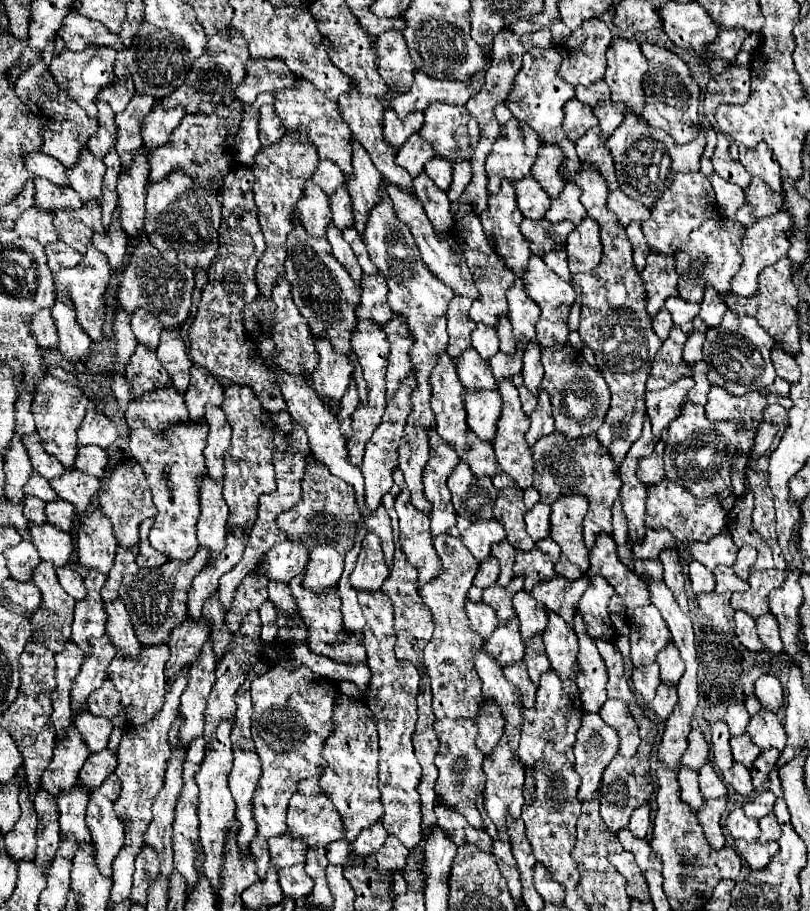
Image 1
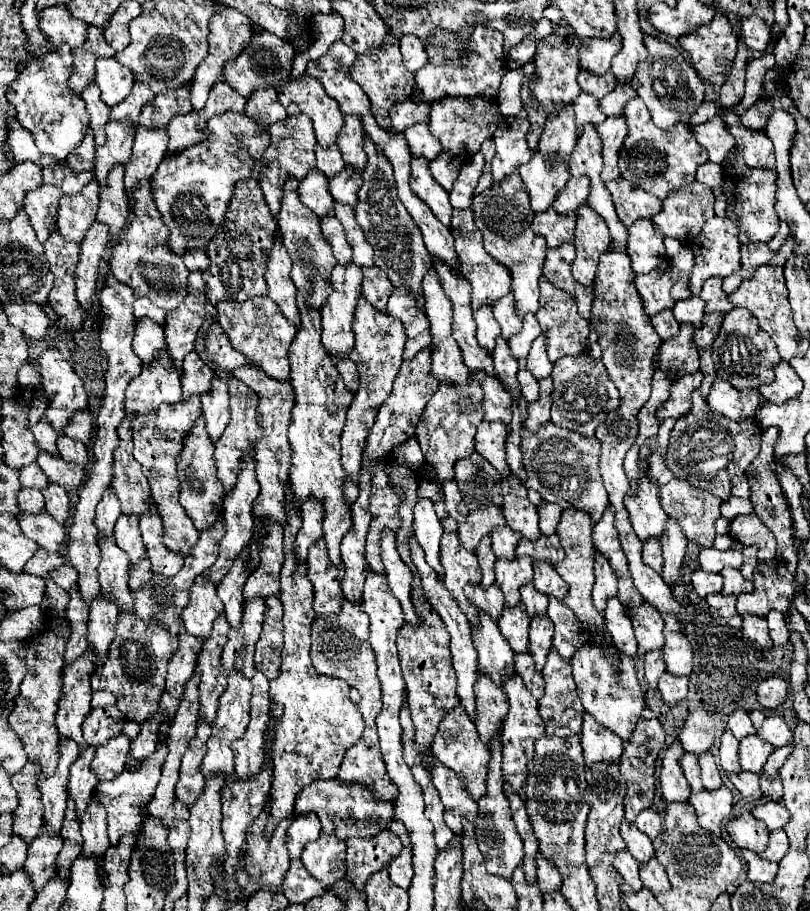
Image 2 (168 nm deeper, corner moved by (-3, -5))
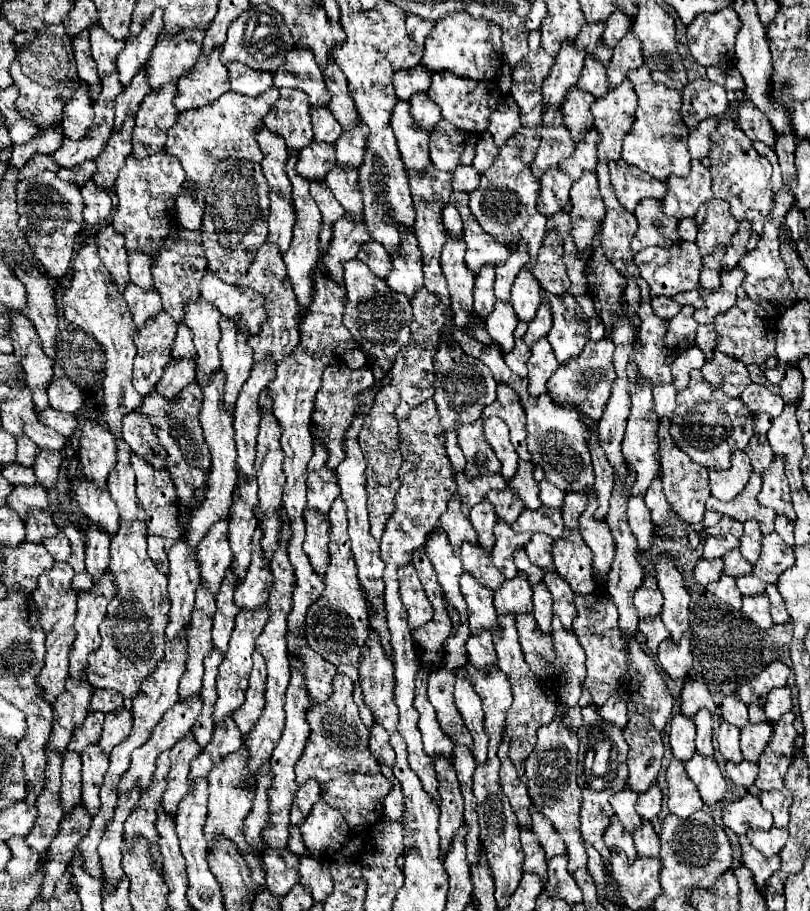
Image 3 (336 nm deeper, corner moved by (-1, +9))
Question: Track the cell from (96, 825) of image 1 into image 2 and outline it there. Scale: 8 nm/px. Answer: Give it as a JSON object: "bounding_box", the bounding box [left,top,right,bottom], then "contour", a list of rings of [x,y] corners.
{"bounding_box":[96,738,168,844],"contour":[[[164,738],[164,742],[156,744],[156,752],[150,754],[138,770],[124,770],[118,778],[98,784],[96,798],[102,802],[102,806],[108,812],[108,834],[110,834],[112,844],[116,844],[120,840],[120,836],[124,836],[126,832],[140,832],[142,820],[148,814],[146,810],[140,810],[140,806],[144,806],[144,808],[148,806],[148,798],[152,798],[152,794],[158,786],[160,770],[162,770],[162,764],[166,760],[166,754],[168,754],[168,744]]]}

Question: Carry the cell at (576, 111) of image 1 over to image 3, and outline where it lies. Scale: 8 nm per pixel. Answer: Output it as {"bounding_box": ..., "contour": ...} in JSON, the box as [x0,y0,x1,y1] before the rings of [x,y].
{"bounding_box":[578,60,608,98],"contour":[[[584,60],[578,88],[582,92],[590,92],[594,98],[602,98],[608,92],[606,68],[602,68],[602,64],[598,64],[598,60]]]}

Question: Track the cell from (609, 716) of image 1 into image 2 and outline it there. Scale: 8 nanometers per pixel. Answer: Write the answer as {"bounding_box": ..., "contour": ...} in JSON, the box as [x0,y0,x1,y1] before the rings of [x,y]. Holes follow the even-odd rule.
{"bounding_box":[572,644,646,742],"contour":[[[586,644],[580,650],[576,650],[576,654],[572,658],[572,668],[574,668],[574,680],[578,686],[578,694],[580,694],[584,710],[588,714],[592,714],[596,718],[596,722],[614,730],[616,734],[620,734],[620,738],[624,742],[628,742],[628,738],[636,726],[636,720],[640,718],[640,712],[646,706],[644,692],[636,678],[634,658],[618,652],[614,646],[604,648],[600,644]],[[608,654],[618,656],[620,664],[614,666],[608,660]]]}

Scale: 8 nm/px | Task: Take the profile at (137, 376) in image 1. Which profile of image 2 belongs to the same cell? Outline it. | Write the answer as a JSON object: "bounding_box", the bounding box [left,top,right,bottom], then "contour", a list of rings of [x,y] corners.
{"bounding_box":[134,318,166,364],"contour":[[[142,318],[136,322],[134,336],[134,352],[140,356],[142,364],[148,364],[156,358],[156,354],[166,346],[164,342],[164,326],[152,322],[150,318]]]}

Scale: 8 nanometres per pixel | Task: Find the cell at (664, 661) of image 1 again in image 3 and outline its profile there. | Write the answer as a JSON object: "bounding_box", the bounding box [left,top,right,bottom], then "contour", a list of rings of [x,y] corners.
{"bounding_box":[656,556,690,644],"contour":[[[662,556],[660,562],[656,564],[656,580],[658,580],[658,588],[664,596],[664,610],[662,610],[660,618],[662,618],[664,626],[668,628],[668,632],[672,634],[674,644],[678,644],[680,638],[684,636],[684,632],[688,630],[690,594],[684,586],[682,574],[676,570],[672,560],[668,560],[666,556]]]}

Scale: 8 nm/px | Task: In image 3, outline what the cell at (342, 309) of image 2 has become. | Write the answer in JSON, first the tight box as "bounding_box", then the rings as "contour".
{"bounding_box":[322,218,370,286],"contour":[[[342,218],[338,220],[338,224],[334,224],[334,236],[322,256],[322,264],[326,268],[326,274],[336,280],[340,286],[344,286],[344,266],[342,262],[354,260],[356,254],[360,252],[362,244],[370,240],[370,234],[366,232],[366,226],[362,222],[362,228],[354,228],[354,224],[350,224],[350,220]]]}

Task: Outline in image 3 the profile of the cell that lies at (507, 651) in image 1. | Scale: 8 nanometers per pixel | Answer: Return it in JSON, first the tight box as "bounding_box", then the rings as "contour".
{"bounding_box":[494,574,532,616],"contour":[[[518,574],[506,580],[498,592],[494,592],[494,608],[500,616],[504,614],[530,614],[532,612],[532,588],[526,576]]]}

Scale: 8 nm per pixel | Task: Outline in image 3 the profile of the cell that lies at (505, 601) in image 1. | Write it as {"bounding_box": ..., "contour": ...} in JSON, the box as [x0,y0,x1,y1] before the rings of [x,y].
{"bounding_box":[492,524,530,580],"contour":[[[496,524],[494,536],[496,544],[492,550],[492,562],[508,580],[512,580],[514,576],[518,576],[518,570],[514,566],[514,552],[530,542],[530,534],[518,534],[512,528],[506,528],[506,524]]]}

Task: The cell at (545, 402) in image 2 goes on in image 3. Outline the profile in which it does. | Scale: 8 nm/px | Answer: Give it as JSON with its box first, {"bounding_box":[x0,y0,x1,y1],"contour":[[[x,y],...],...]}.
{"bounding_box":[528,338,558,396],"contour":[[[546,338],[538,340],[538,344],[534,344],[532,348],[532,356],[528,360],[528,392],[532,396],[540,396],[546,392],[546,382],[548,378],[554,374],[554,370],[558,368],[558,360],[552,352],[552,346]]]}

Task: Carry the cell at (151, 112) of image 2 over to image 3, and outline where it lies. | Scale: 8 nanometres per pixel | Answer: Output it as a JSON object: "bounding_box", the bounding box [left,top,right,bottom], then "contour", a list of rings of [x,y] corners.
{"bounding_box":[146,30,204,90],"contour":[[[186,30],[174,38],[160,34],[158,44],[154,46],[154,52],[150,56],[150,64],[146,64],[146,78],[148,78],[150,86],[154,90],[160,90],[166,82],[178,82],[182,76],[188,76],[198,62],[198,54],[202,50],[202,40],[204,40],[204,32],[198,32],[198,30]]]}

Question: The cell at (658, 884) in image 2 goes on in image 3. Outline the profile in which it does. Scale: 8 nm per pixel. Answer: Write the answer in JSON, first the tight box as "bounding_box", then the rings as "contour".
{"bounding_box":[632,822,660,858],"contour":[[[642,822],[642,828],[638,832],[632,834],[634,842],[636,842],[636,852],[642,858],[658,858],[660,852],[660,844],[658,844],[658,836],[652,828],[650,822]]]}

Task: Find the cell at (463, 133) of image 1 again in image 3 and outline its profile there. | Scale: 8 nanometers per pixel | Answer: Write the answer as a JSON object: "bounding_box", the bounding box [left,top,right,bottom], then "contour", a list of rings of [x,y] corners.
{"bounding_box":[428,72,500,134],"contour":[[[434,72],[432,74],[432,84],[428,88],[430,100],[434,100],[440,110],[442,118],[452,122],[456,128],[472,134],[482,134],[490,126],[490,114],[494,112],[500,92],[492,82],[476,82],[476,80],[466,80],[458,78],[450,72]]]}

